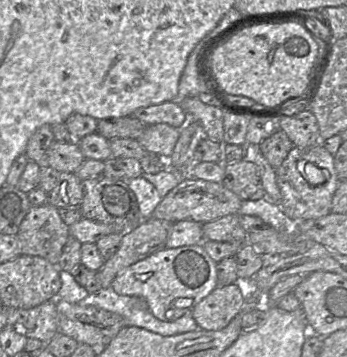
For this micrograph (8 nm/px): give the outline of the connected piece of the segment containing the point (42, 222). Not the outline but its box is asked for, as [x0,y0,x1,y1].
[16,203,69,265]

